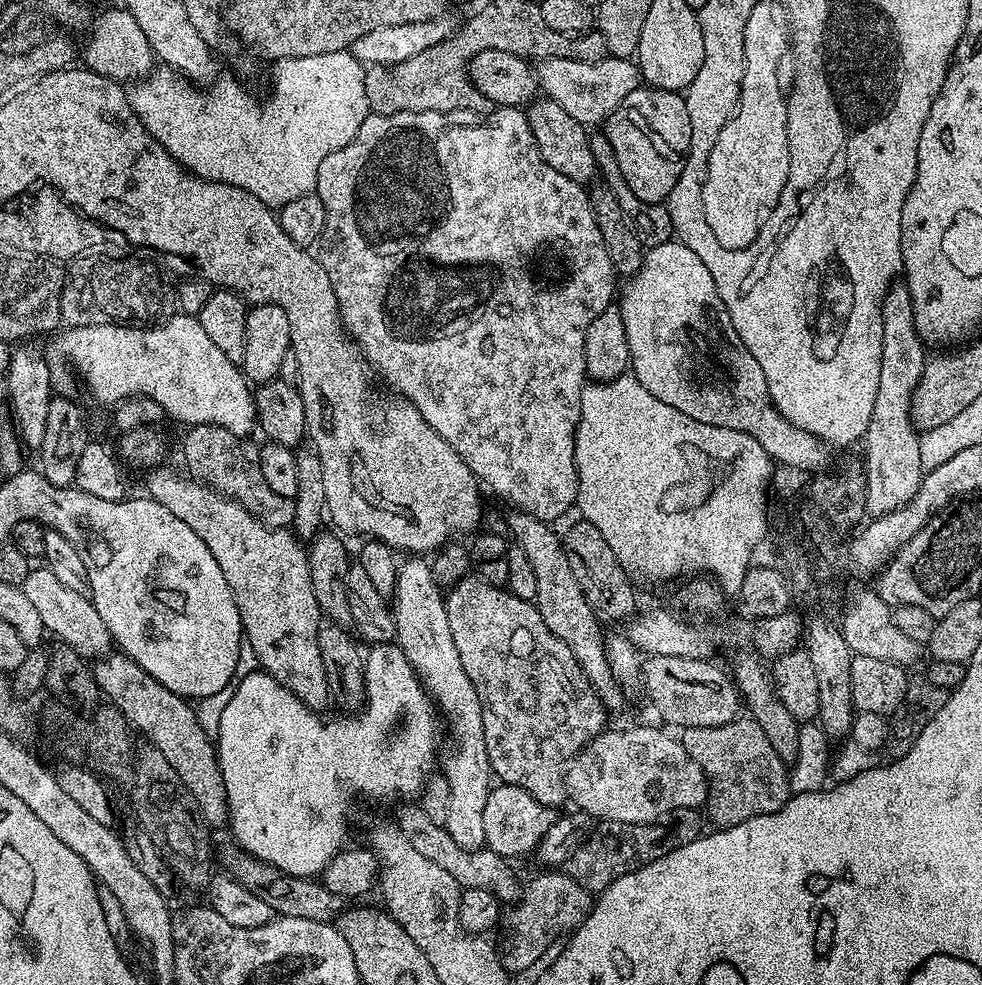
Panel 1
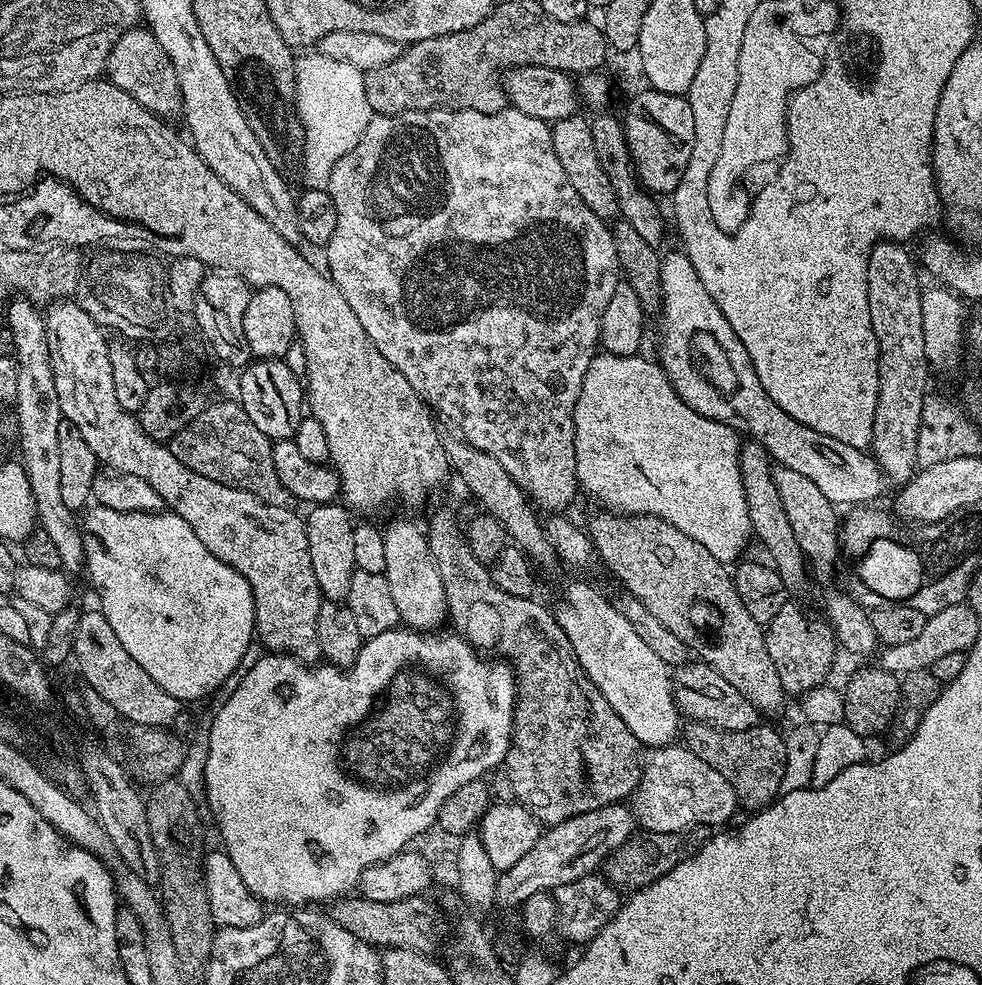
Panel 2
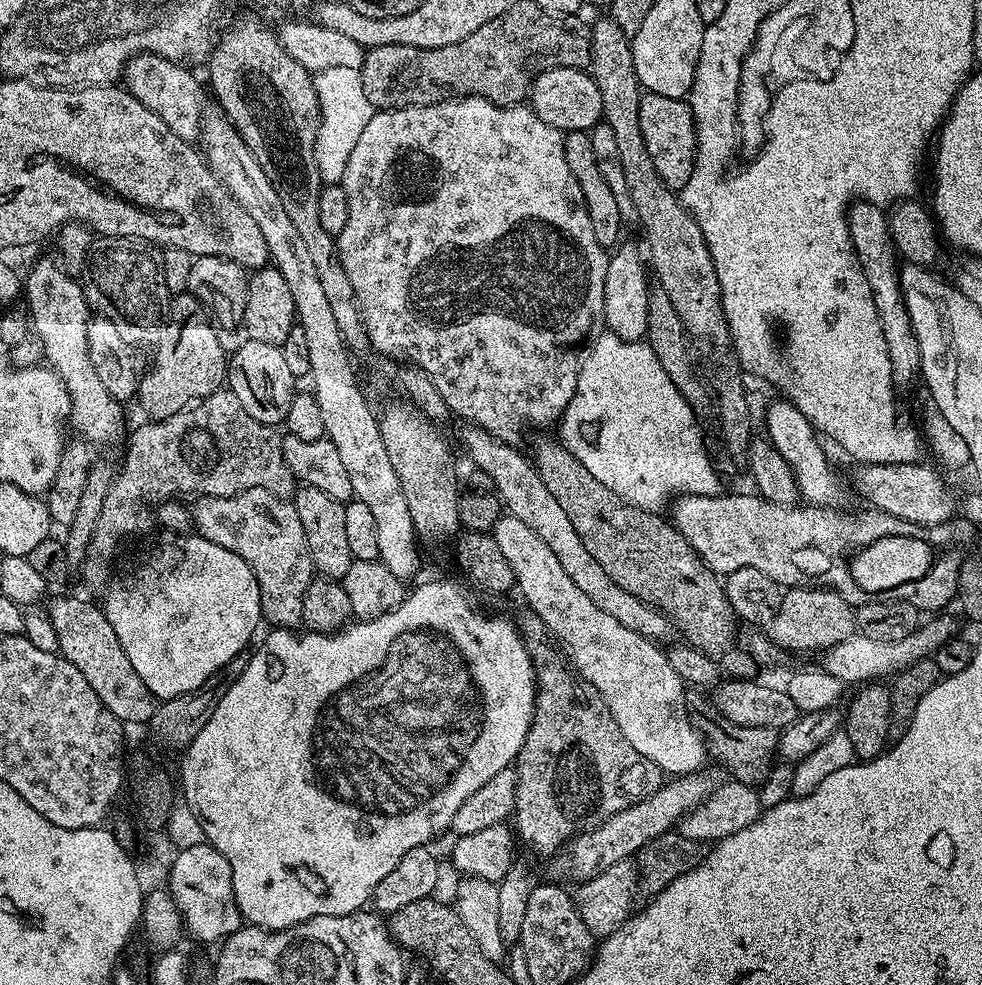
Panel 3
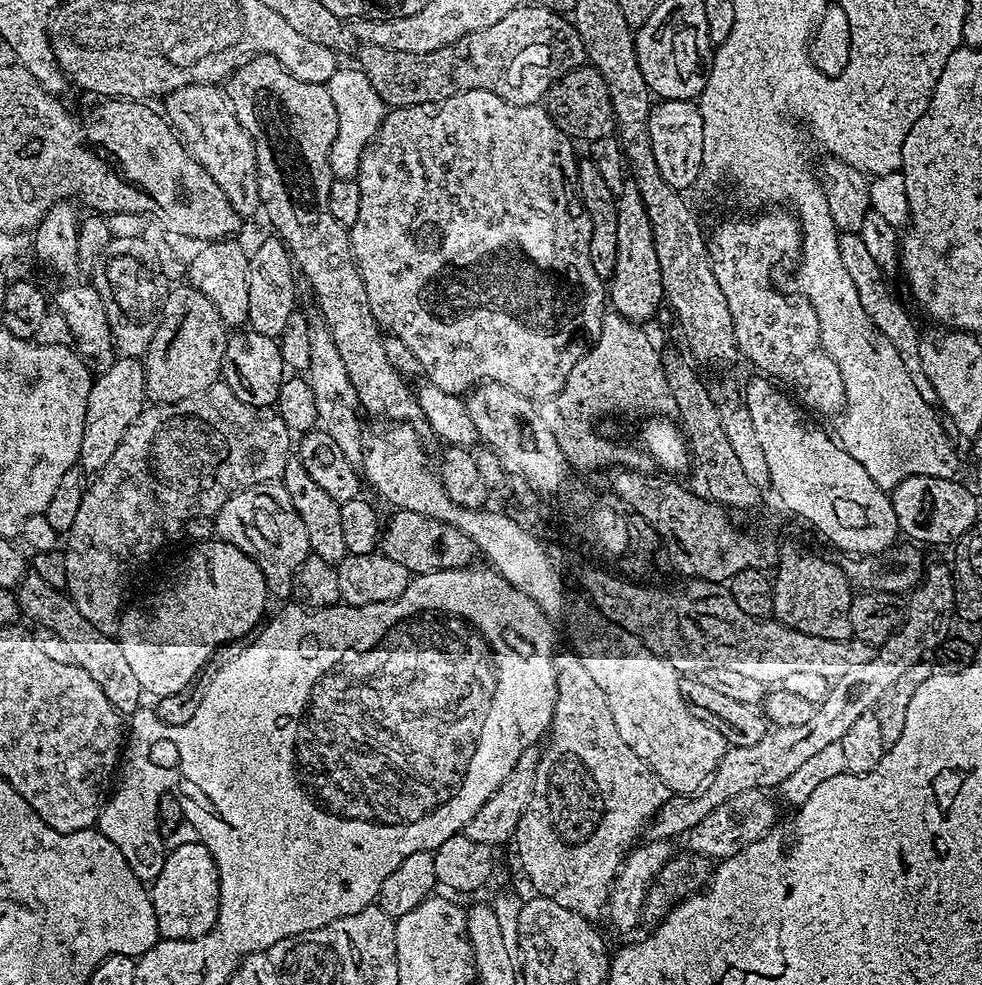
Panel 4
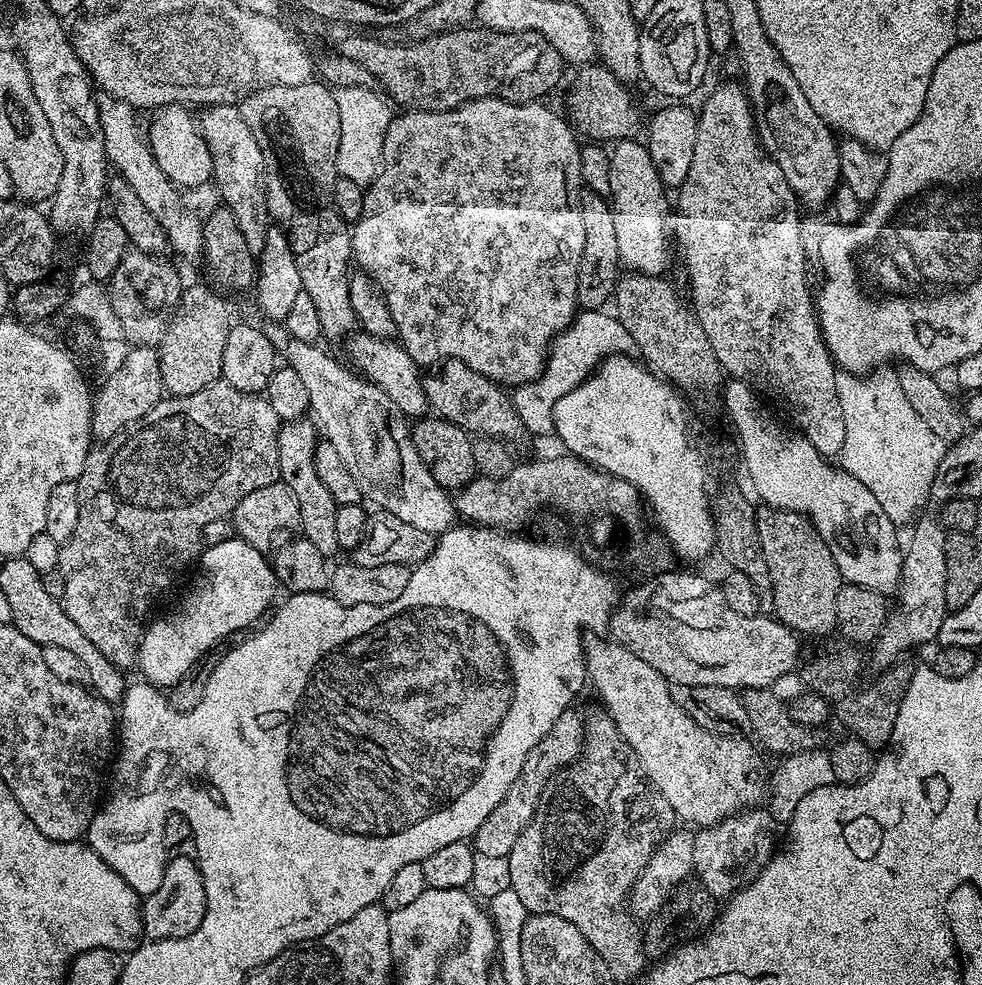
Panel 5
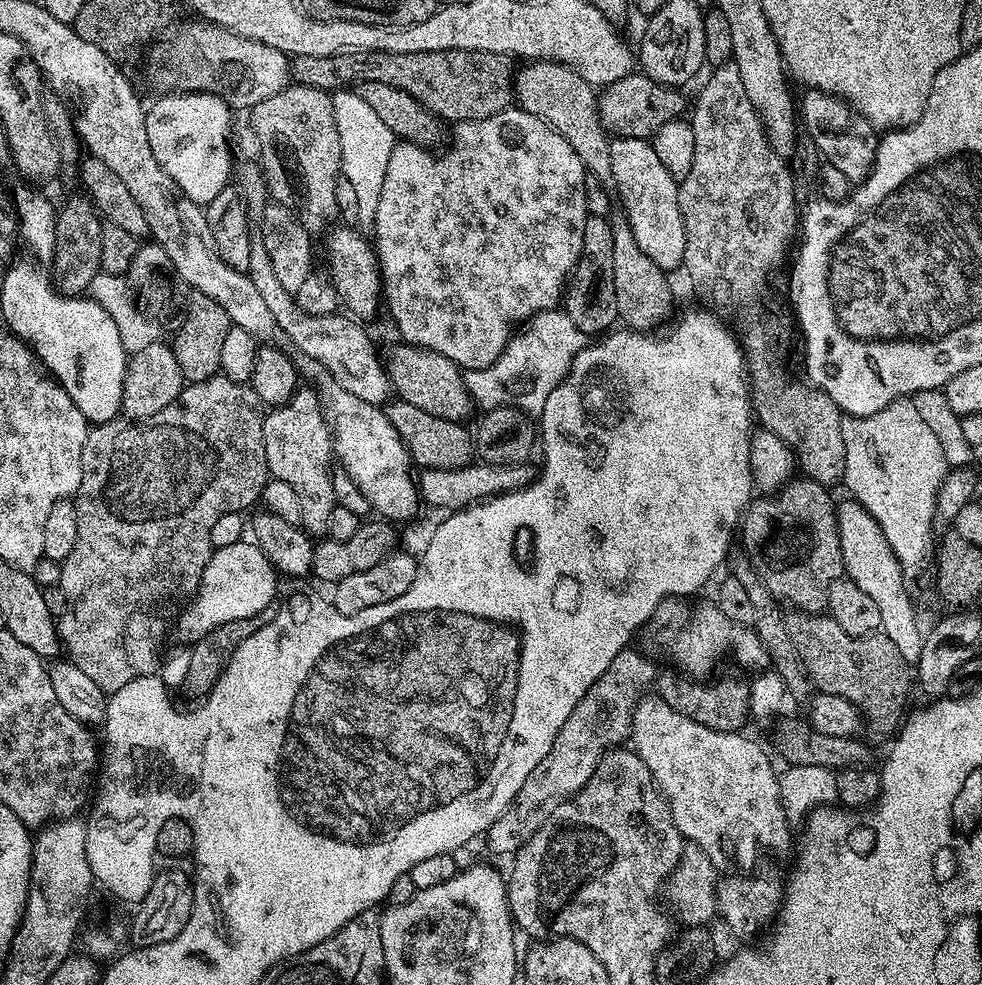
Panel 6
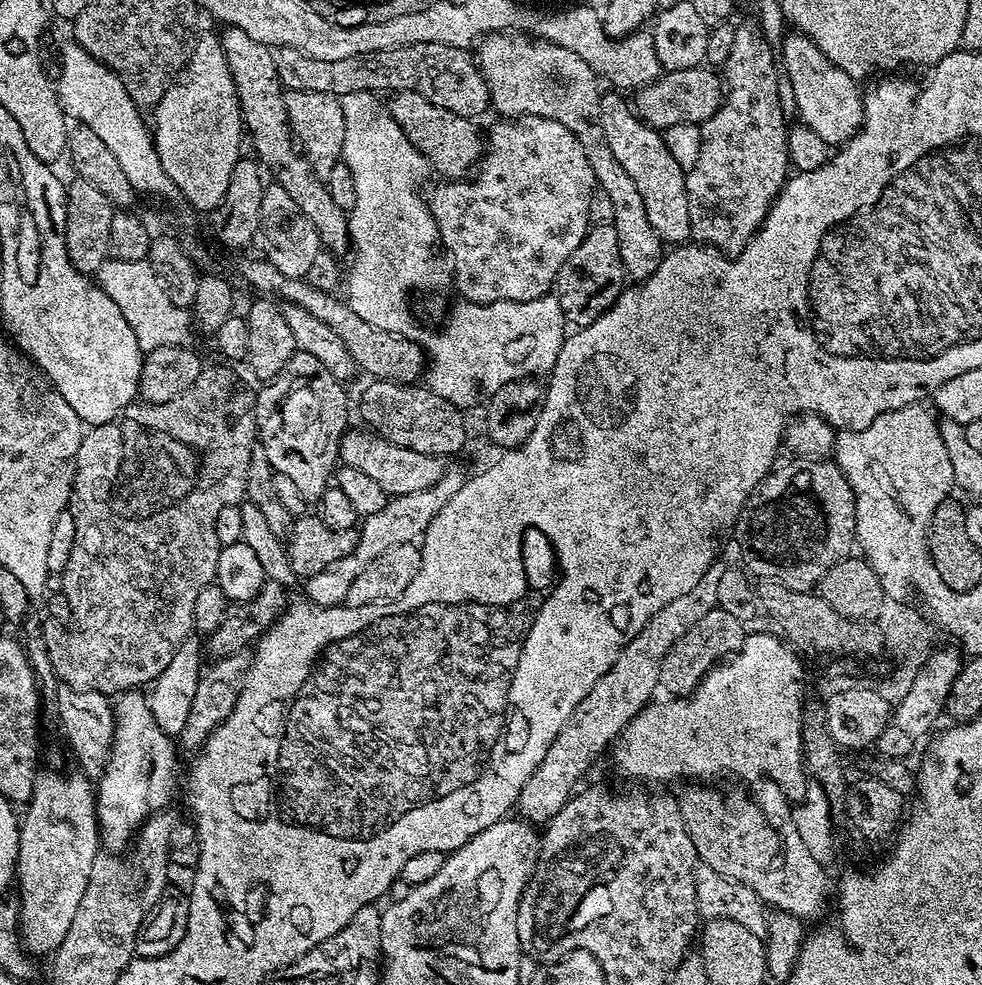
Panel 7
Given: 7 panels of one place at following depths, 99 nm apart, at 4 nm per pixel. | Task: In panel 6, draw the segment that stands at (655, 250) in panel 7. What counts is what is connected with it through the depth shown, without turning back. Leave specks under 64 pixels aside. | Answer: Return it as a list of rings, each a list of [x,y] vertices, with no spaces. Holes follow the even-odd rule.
[[[536,58],[525,64],[528,65],[521,72],[519,69],[514,76],[515,103],[530,114],[541,116],[547,124],[558,129],[566,138],[566,142],[570,142],[570,146],[574,146],[578,158],[591,175],[605,182],[611,181],[610,132],[609,129],[605,128],[600,117],[600,101],[597,89],[590,82],[586,82],[586,78],[582,78],[582,74],[576,72],[571,64],[561,64],[560,61],[549,58]],[[623,214],[611,217],[610,223],[614,234],[614,294],[616,295],[616,311],[621,321],[625,320],[632,330],[652,330],[659,320],[669,319],[668,311],[672,308],[672,292],[668,289],[665,269],[650,258],[642,246],[638,246],[634,238],[634,230],[630,230],[628,218]]]

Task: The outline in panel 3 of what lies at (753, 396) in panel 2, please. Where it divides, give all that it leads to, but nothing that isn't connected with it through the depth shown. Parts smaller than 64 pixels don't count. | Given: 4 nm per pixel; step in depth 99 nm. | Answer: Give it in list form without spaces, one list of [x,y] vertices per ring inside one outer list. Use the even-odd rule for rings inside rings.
[[[924,463],[866,464],[857,467],[856,492],[869,500],[877,512],[885,512],[896,522],[914,522],[924,527],[938,528],[953,519],[954,500],[943,480]]]

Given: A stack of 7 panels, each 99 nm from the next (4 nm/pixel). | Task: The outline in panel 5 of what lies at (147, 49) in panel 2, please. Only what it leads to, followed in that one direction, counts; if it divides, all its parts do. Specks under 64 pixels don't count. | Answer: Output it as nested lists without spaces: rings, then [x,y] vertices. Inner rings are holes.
[[[216,104],[205,107],[201,112],[198,123],[212,158],[212,180],[220,187],[223,207],[234,214],[238,230],[242,230],[250,250],[258,254],[266,242],[270,227],[266,173],[258,138],[254,138],[250,126],[246,126],[246,118],[242,118],[237,105]]]

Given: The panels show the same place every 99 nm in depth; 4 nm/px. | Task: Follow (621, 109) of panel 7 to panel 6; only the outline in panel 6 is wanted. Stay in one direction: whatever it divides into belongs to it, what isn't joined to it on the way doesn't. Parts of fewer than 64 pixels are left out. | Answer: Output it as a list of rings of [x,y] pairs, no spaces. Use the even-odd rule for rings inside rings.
[[[617,135],[610,143],[610,166],[612,167],[612,180],[620,191],[620,198],[624,202],[623,215],[628,218],[630,230],[634,230],[634,238],[638,246],[658,262],[658,266],[665,270],[679,269],[684,263],[686,254],[686,230],[682,222],[682,210],[680,209],[680,185],[662,166],[662,158],[654,154],[654,146],[643,136]]]

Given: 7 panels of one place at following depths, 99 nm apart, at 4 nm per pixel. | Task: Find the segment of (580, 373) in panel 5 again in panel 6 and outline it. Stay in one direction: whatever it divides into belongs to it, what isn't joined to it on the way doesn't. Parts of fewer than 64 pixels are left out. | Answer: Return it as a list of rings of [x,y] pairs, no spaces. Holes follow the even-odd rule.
[[[559,307],[546,308],[528,317],[513,331],[508,344],[492,364],[469,371],[466,383],[477,405],[511,404],[536,418],[544,411],[546,398],[572,368],[572,357],[584,347],[585,333],[573,326],[568,313]]]

